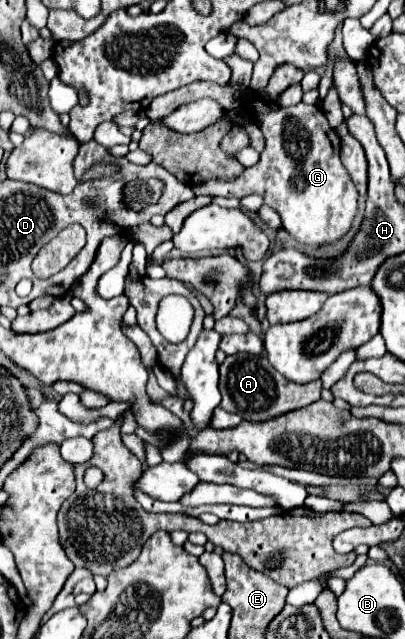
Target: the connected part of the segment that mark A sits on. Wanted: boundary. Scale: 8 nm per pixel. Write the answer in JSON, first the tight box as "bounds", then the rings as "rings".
{"bounds":[220,354,322,420],"rings":[[[234,354],[226,356],[226,360],[220,364],[220,394],[222,394],[222,408],[228,412],[238,412],[246,420],[268,420],[274,416],[280,416],[284,412],[304,408],[316,400],[320,400],[322,382],[314,380],[308,384],[296,384],[288,382],[278,370],[270,366],[270,362],[264,356],[252,356],[252,354]]]}

